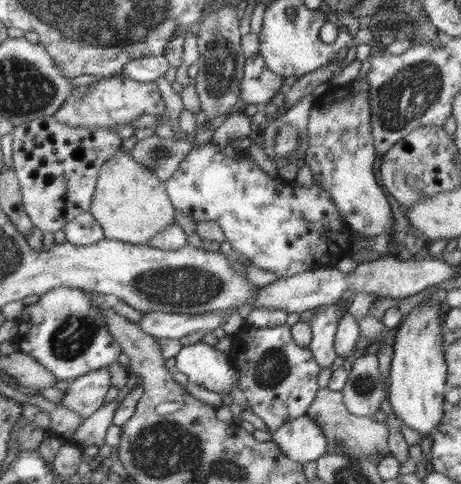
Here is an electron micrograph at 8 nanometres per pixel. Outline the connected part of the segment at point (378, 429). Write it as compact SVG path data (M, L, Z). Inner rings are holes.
M327 387L317 389L315 398L307 407L306 415L315 421L327 439L327 453L345 455L363 455L373 457L376 452L383 457L388 453L387 427L383 422L377 422L373 417L351 414L343 404L340 391L329 390Z

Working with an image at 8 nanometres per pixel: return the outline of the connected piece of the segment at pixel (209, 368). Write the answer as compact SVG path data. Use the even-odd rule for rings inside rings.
M199 342L182 347L174 357L174 360L176 361L174 369L185 374L193 384L197 384L207 390L220 394L222 392L228 393L228 390L233 385L239 386L241 371L238 370L237 366L234 366L230 355L224 355L207 343Z

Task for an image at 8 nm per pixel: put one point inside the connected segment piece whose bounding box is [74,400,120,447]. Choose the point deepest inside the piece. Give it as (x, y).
(93, 431)

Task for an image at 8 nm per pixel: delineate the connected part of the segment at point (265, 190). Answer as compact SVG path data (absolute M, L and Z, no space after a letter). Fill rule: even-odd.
M193 141L191 153L181 162L177 172L166 181L166 189L175 208L188 214L195 222L216 222L232 250L239 252L255 268L266 269L267 272L270 270L277 275L277 279L315 268L334 268L341 256L349 254L351 230L348 230L343 217L321 186L313 182L309 187L299 187L295 179L283 181L277 175L267 177L250 156L239 159L239 155L234 154L231 156L233 159L228 159L211 142Z

